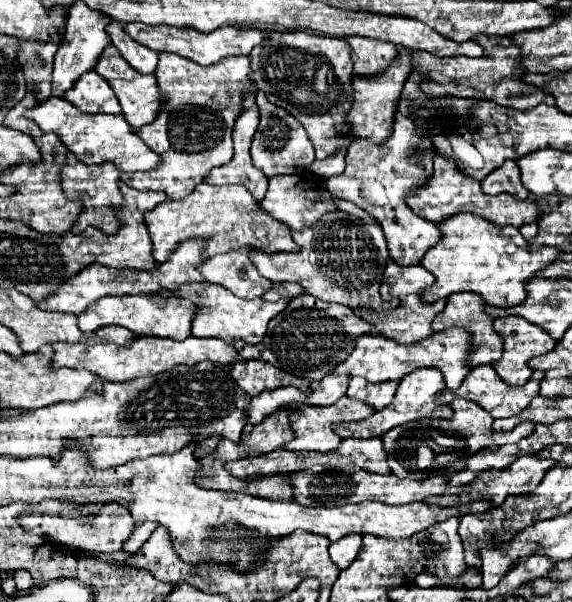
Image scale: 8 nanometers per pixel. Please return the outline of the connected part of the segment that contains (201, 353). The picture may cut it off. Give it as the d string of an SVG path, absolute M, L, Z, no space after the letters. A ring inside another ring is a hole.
M138 336L136 342L130 348L120 348L112 342L84 342L84 344L68 344L58 342L54 346L54 368L68 366L68 368L84 368L108 382L126 382L142 376L154 376L160 372L166 372L168 368L174 368L178 364L194 366L202 360L220 362L226 366L236 364L238 352L234 346L218 340L218 338L196 338L188 336L184 342L168 340L168 338L156 338L156 336Z

